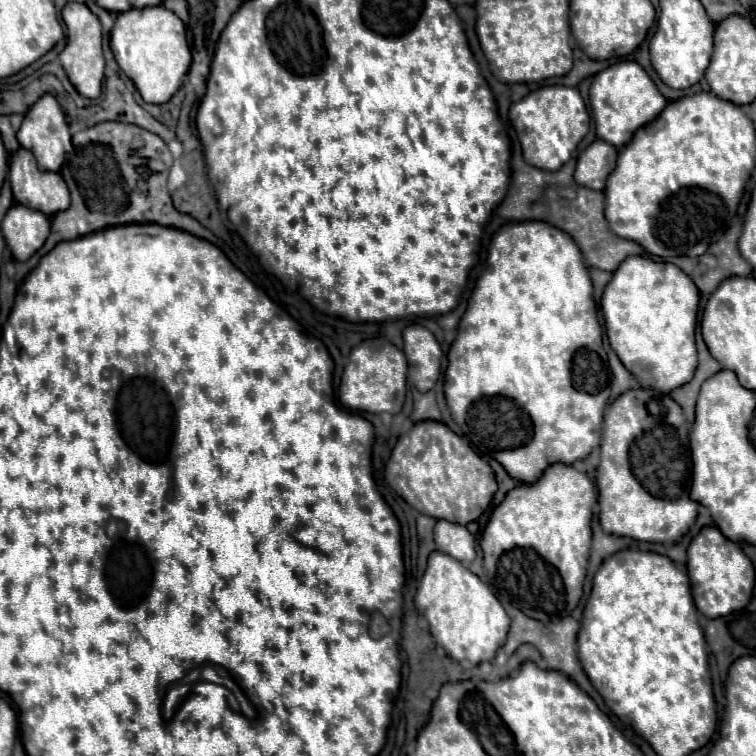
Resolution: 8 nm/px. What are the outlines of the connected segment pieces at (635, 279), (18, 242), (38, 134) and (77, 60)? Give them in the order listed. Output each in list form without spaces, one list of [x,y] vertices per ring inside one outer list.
[[[628,256],[612,274],[612,280],[606,284],[602,294],[602,314],[608,342],[610,348],[618,354],[620,362],[638,380],[642,388],[654,388],[662,394],[668,394],[692,378],[698,364],[694,344],[698,302],[700,294],[694,282],[678,266],[668,262],[654,262],[652,258],[644,256]]]
[[[14,204],[4,220],[2,234],[14,258],[26,262],[36,250],[42,248],[50,232],[50,218],[42,212],[34,212],[22,204]]]
[[[44,94],[24,116],[22,126],[18,130],[18,142],[22,148],[30,150],[40,166],[40,170],[50,170],[50,172],[58,172],[60,166],[66,160],[66,154],[70,154],[72,142],[70,142],[70,130],[64,118],[64,112],[60,108],[60,104],[56,102],[56,98],[52,94]]]
[[[68,2],[62,8],[62,20],[68,28],[68,42],[66,48],[60,52],[60,64],[66,70],[70,82],[74,88],[86,96],[86,98],[98,98],[102,90],[102,78],[104,78],[104,56],[102,56],[102,44],[100,44],[100,20],[98,16],[86,6],[78,2]]]

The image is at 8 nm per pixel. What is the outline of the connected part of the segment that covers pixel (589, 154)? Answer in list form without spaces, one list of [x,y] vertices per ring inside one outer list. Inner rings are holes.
[[[594,140],[588,148],[578,156],[578,164],[574,170],[574,180],[580,186],[592,190],[604,190],[608,174],[614,170],[618,158],[618,150],[604,140]]]

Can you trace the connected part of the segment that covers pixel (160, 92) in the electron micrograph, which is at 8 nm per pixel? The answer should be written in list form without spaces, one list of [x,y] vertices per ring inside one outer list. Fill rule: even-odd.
[[[164,6],[142,10],[132,8],[118,14],[110,36],[110,48],[122,72],[134,82],[140,96],[152,104],[164,104],[174,96],[192,62],[182,20],[178,20],[178,16]]]

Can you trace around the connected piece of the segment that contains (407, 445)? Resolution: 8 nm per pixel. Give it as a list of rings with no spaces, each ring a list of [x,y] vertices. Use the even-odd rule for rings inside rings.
[[[434,420],[416,422],[408,434],[398,438],[384,476],[390,488],[418,512],[462,526],[478,520],[496,492],[492,468],[446,424]]]

